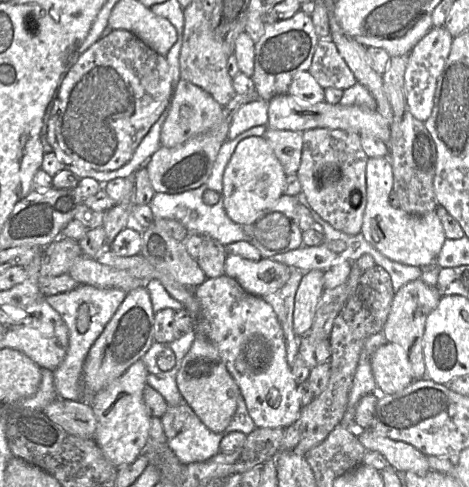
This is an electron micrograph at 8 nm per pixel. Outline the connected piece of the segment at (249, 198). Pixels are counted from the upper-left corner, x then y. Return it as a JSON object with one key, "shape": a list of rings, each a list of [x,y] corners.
{"shape":[[[251,136],[236,146],[223,174],[223,204],[228,217],[239,225],[253,223],[284,193],[287,175],[263,136]]]}

